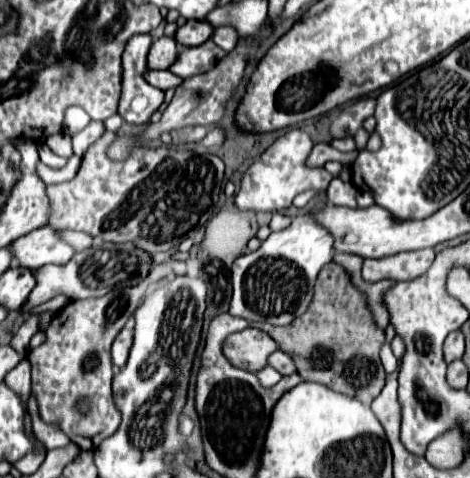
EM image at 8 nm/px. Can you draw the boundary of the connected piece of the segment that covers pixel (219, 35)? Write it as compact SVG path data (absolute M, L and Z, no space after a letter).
M217 27L213 31L213 37L211 37L221 49L225 49L227 53L233 51L233 47L237 45L237 33L233 27Z

